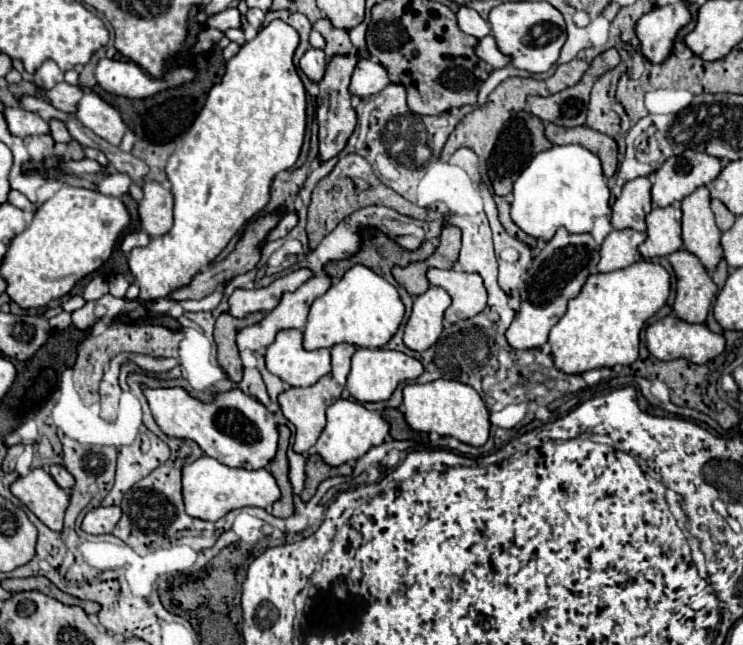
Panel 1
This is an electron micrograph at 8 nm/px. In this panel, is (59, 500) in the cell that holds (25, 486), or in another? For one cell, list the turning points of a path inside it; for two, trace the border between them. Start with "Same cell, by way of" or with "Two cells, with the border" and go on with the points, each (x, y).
Same cell, by way of (44, 488)

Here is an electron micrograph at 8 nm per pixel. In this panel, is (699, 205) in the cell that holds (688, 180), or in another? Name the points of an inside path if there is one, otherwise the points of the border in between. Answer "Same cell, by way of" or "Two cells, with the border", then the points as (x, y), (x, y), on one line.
Two cells, with the border (680, 204), (680, 202), (683, 201), (685, 197), (689, 197), (689, 195), (691, 195), (691, 193), (694, 193), (699, 187), (708, 187)

